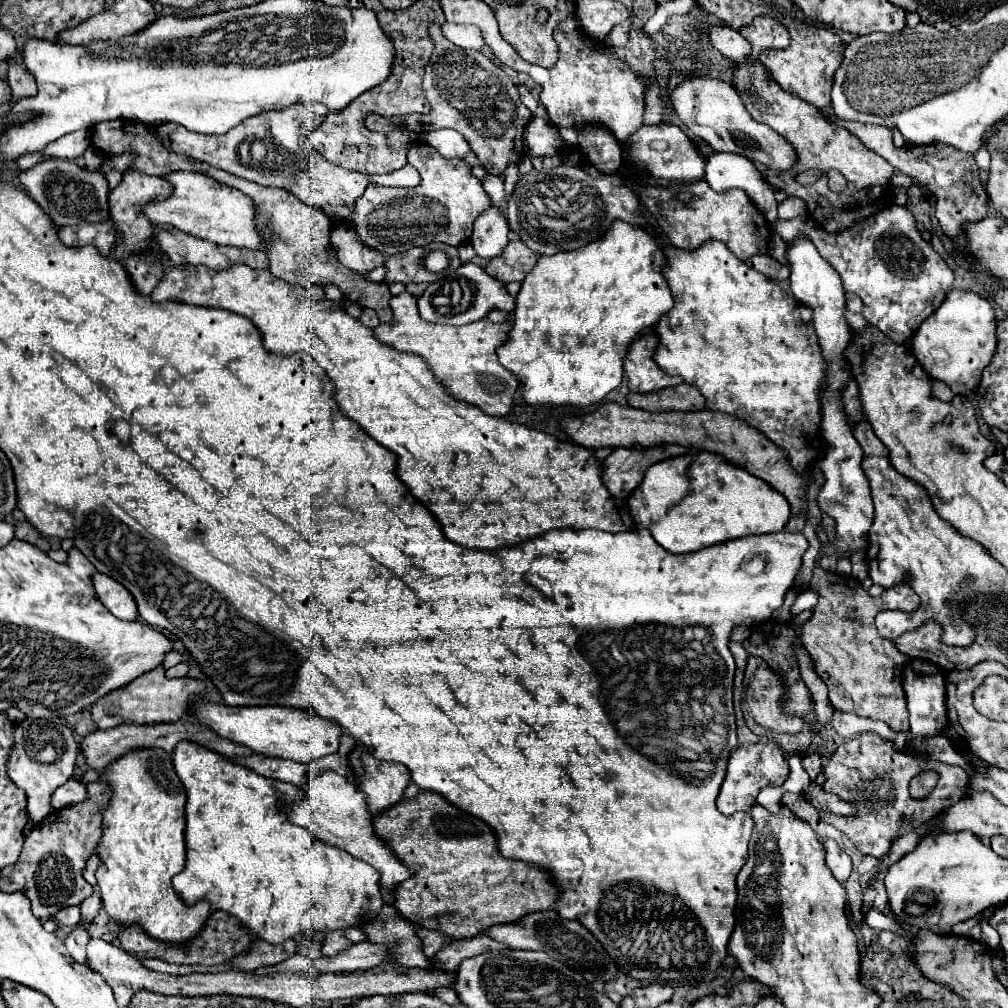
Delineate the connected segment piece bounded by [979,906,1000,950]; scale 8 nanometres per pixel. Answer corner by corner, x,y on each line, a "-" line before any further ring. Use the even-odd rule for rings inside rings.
988,907
984,911
981,912
981,922
979,924
981,928
981,942
985,946
987,946
988,949
995,949
997,948
1000,937
999,934
993,927
991,927
988,923
989,917
992,915
993,911
996,909
996,907

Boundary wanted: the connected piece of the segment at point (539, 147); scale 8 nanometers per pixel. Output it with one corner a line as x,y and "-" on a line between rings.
533,117
525,127
525,147
529,157
557,155
563,141
559,139
559,131
545,117

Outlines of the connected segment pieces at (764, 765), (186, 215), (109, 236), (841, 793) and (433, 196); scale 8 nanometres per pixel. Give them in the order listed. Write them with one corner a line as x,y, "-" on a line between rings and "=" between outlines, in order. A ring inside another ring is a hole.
759,741
755,745
739,745
733,749
727,765
727,775
717,795
717,809
723,815
731,815
735,811
749,811
757,799
759,789
767,785
783,785
789,775
789,765
783,757
783,751
773,741
=
173,171
165,175
165,181
173,187
173,193
167,199
157,199
143,205
143,215
153,225
173,225
175,229
207,239
219,245
261,249
263,241
255,229
255,205
253,201
227,185
217,183
209,175
195,171
=
99,221
99,223
93,223
95,229
97,229
97,237
93,239
93,247
103,255
103,257
109,257
111,255
111,249
113,249
113,241
115,241
115,231
111,227
109,221
=
863,733
845,741
829,757
829,763
825,763
823,775
825,775
823,791
833,793
841,801
855,805
857,811
853,815
835,815
833,811
827,809
827,805
823,805
819,811
819,817
831,823
833,827
837,827
841,833
845,833
861,853
877,859
885,855
885,845
889,847
893,837
899,835
899,821
903,815
923,823
943,813
957,801
961,801
967,793
967,783
969,783
969,777
961,767
945,765
937,761
923,761
907,755
905,751
895,751
893,743
881,739
877,733
-
923,769
935,769
941,775
941,779
935,791
925,801
915,801
907,795
909,793
907,789
911,779
-
891,829
895,831
891,833
=
409,143
407,161
421,173
417,187
379,187
371,185
359,197
351,223
359,241
385,257
405,253
411,247
425,247
433,241
459,247
469,241
473,221
491,205
481,181
471,175
471,165
463,159
443,159
427,143

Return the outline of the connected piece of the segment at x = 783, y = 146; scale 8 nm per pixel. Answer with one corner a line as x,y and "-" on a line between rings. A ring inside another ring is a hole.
689,75
681,85
677,85
669,99
673,103
673,109
681,123
691,129
695,137
701,137
711,145
711,149
723,151
723,153
737,153
755,161
761,161
767,167
773,169
791,169
795,165
795,153
793,147
771,127
757,123
741,105
741,99
733,85
721,81
719,77
711,75

